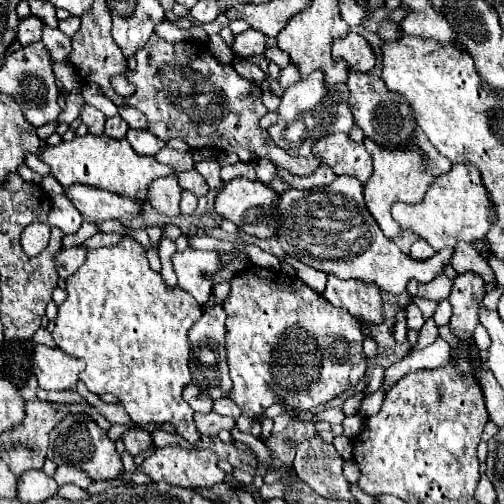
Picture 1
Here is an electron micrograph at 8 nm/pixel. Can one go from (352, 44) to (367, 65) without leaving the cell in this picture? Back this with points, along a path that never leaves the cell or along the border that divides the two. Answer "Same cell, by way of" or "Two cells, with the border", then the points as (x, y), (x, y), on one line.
Same cell, by way of (364, 52)

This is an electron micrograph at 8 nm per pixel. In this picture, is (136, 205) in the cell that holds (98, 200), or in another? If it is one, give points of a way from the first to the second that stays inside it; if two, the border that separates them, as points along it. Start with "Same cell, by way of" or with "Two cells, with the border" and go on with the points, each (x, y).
Same cell, by way of (111, 210)

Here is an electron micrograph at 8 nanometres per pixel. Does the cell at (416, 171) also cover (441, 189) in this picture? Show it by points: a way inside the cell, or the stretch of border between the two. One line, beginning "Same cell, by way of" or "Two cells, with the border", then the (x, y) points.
Two cells, with the border (405, 231), (392, 216), (392, 206), (396, 202), (414, 205), (424, 201), (424, 196), (432, 182), (437, 180), (438, 176), (449, 172), (453, 164)

